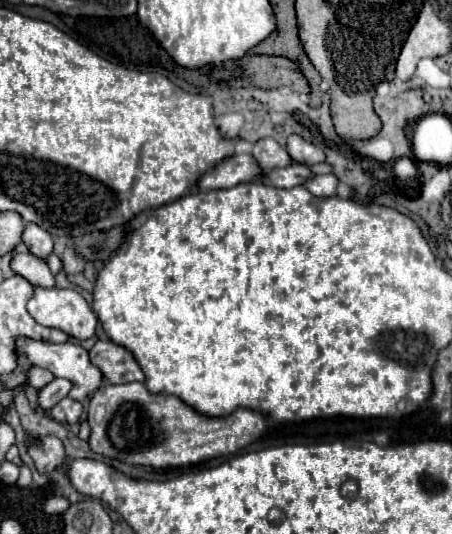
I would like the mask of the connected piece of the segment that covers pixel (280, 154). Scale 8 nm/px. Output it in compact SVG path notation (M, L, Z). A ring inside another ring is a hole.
M261 138L253 144L253 158L257 160L259 168L263 172L269 172L269 168L283 168L289 166L289 154L283 146L279 146L273 138Z

